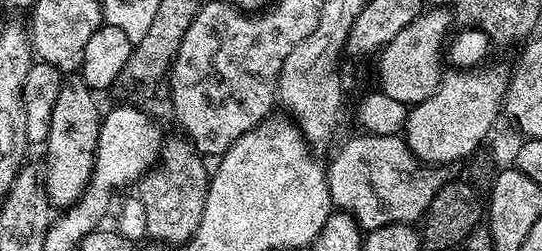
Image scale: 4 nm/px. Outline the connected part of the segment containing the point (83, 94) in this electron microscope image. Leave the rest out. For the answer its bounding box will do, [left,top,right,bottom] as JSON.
[43,78,103,210]

